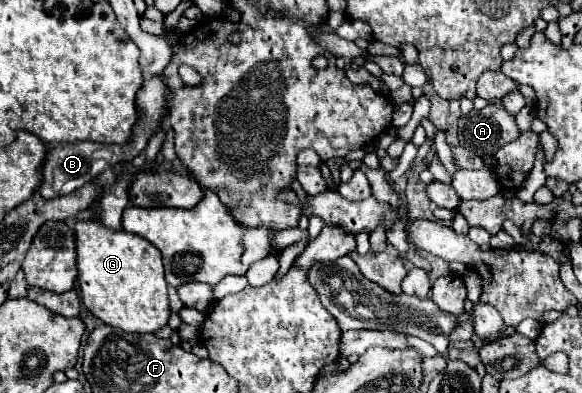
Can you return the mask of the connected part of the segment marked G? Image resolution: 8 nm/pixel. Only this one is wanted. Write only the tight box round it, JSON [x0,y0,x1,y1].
[75,218,171,334]

